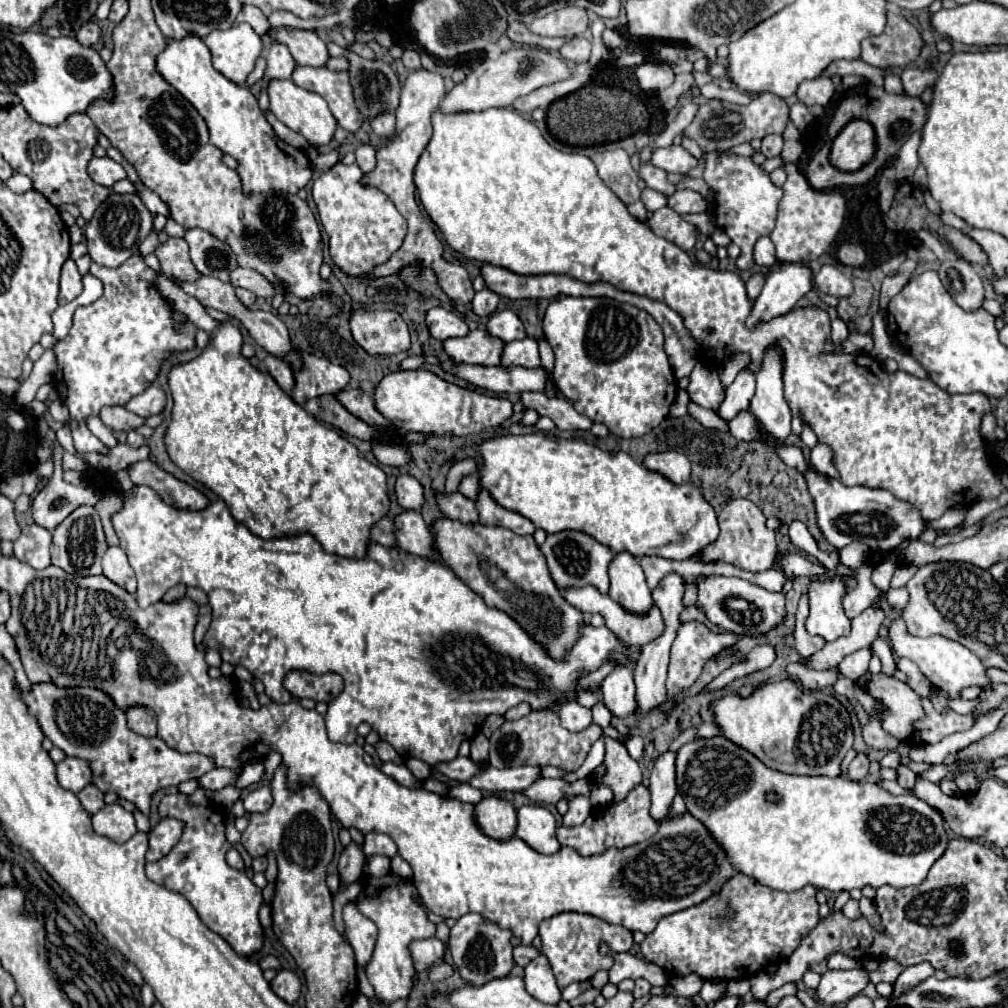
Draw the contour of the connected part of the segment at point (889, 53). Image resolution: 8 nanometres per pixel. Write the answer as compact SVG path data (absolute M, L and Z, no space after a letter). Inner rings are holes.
M887 13L887 25L881 35L867 37L861 43L861 59L869 65L883 65L895 71L911 65L921 51L919 31L899 13Z

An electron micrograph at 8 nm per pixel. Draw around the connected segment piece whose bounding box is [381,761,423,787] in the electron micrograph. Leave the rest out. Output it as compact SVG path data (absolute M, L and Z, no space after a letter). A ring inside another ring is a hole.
M387 761L387 763L381 765L381 771L383 771L385 775L393 777L397 783L401 783L401 785L405 785L405 787L421 787L421 785L423 785L405 765L395 765L395 763Z

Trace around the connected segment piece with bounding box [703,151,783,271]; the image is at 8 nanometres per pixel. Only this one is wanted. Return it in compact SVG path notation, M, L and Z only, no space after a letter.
M719 151L707 155L705 183L715 191L715 201L711 205L711 215L715 223L731 237L735 245L741 247L741 255L735 259L735 267L739 271L751 269L753 261L753 247L755 241L763 235L769 235L775 229L777 219L777 205L783 197L783 189L769 181L769 175L759 169L749 157L731 157Z

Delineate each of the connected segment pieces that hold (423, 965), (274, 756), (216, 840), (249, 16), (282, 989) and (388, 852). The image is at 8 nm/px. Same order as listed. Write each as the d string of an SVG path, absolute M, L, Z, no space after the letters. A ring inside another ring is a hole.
M423 939L423 941L413 941L409 945L409 953L413 959L413 967L417 973L431 969L437 961L445 957L445 945L439 939Z
M277 752L270 753L269 755L267 755L267 757L265 757L263 762L265 768L264 779L260 780L259 782L253 783L248 787L245 787L242 790L242 794L240 796L241 800L243 800L249 792L263 786L268 786L270 784L270 781L272 779L275 770L281 763L281 755L280 753Z
M181 793L165 795L159 813L163 817L175 817L185 823L181 841L157 863L147 863L145 873L151 881L181 893L199 913L201 921L215 933L219 933L241 957L251 957L263 947L263 929L259 923L259 909L263 905L261 889L245 875L227 865L225 853L233 847L225 839L225 813L219 807L189 805ZM223 845L223 849L221 849Z
M243 5L241 13L237 15L237 23L249 23L255 29L255 33L259 33L259 35L263 35L269 29L269 21L267 21L265 13L255 5Z
M279 971L277 977L271 981L271 989L289 1005L293 1005L299 999L299 991L301 991L301 981L293 971Z
M369 833L365 835L365 847L363 853L369 855L385 855L389 859L393 859L397 855L397 845L393 843L391 837L383 835L383 833Z

